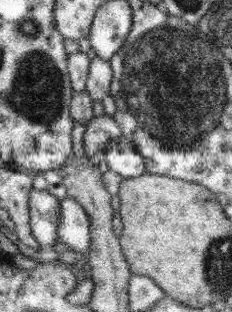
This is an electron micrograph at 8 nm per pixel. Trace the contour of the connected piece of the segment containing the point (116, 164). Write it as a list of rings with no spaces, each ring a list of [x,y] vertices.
[[[123,136],[109,141],[104,151],[104,159],[108,170],[123,178],[133,178],[147,173],[142,155],[139,155],[133,144]]]

